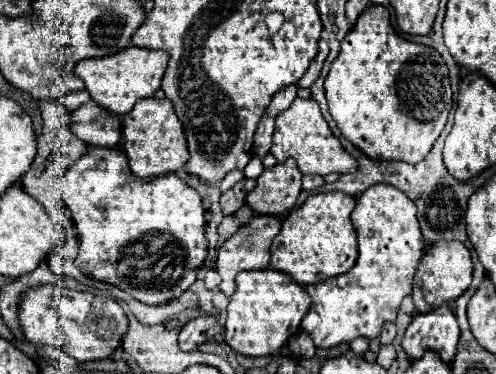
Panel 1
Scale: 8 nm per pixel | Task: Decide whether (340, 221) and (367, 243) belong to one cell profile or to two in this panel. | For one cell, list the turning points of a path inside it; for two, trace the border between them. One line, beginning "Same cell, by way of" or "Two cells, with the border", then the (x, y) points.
Two cells, with the border (326, 280), (348, 272), (358, 259), (358, 239), (351, 221), (357, 197)

